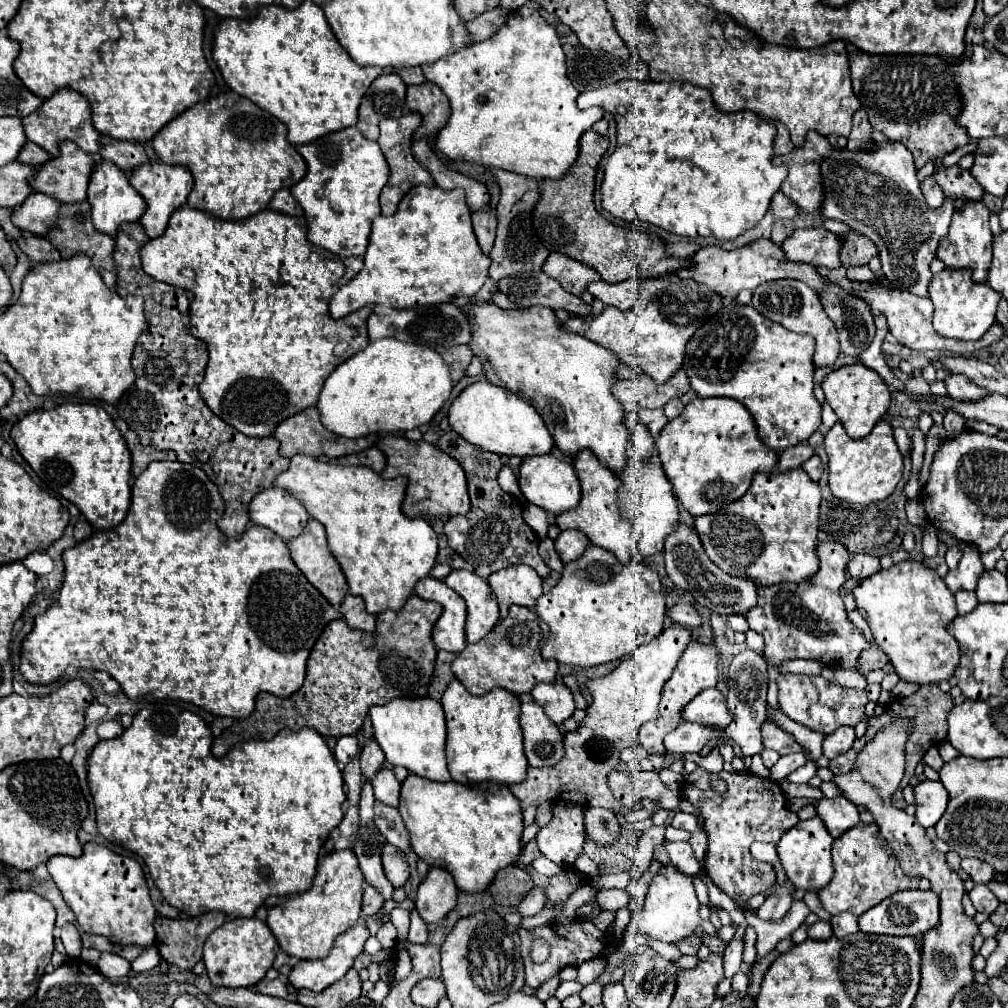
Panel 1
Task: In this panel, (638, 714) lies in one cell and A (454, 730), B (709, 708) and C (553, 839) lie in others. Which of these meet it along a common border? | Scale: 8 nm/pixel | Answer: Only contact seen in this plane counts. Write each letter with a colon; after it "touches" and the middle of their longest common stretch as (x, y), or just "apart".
A: touches (523, 780)
B: apart
C: touches (570, 802)

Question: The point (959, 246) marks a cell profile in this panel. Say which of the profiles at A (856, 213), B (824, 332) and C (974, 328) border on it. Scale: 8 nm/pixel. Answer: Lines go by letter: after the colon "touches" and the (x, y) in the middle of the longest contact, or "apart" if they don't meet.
A: touches (947, 232)
B: apart
C: touches (970, 272)

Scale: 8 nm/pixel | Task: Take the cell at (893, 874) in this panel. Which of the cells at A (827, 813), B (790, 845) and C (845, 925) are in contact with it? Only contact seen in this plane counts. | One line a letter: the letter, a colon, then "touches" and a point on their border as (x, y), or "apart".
A: touches (847, 830)
B: touches (833, 867)
C: touches (845, 912)

